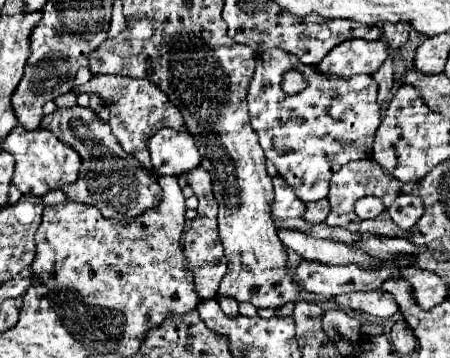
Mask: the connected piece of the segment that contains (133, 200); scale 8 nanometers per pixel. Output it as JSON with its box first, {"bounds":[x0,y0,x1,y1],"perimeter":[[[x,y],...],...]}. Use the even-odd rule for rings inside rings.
{"bounds":[40,104,160,222],"perimeter":[[[78,104],[74,108],[58,108],[56,112],[42,118],[40,128],[50,130],[58,140],[74,148],[82,158],[78,180],[62,188],[72,202],[96,206],[102,216],[126,222],[140,214],[140,210],[156,206],[160,200],[158,176],[146,170],[132,154],[122,150],[108,122],[104,122],[92,108],[82,108]]]}

